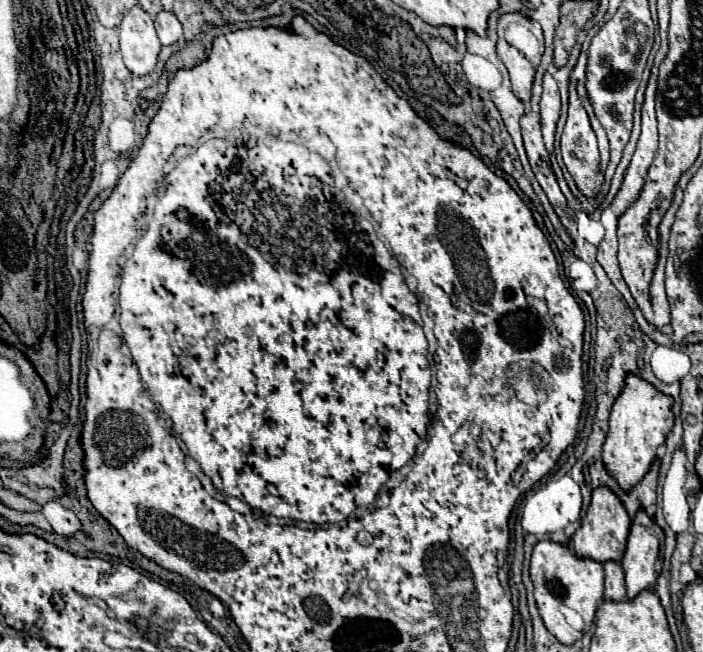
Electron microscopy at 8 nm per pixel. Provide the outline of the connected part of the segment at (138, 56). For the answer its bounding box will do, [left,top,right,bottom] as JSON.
[120,6,162,74]

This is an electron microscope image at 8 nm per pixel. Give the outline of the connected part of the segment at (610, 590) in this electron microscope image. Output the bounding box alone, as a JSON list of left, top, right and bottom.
[604,562,626,600]

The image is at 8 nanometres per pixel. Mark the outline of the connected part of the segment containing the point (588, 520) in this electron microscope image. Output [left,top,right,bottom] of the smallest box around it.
[574,486,630,562]

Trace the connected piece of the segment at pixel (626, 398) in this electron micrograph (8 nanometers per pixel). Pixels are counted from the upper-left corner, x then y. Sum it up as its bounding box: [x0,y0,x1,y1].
[602,374,674,490]

